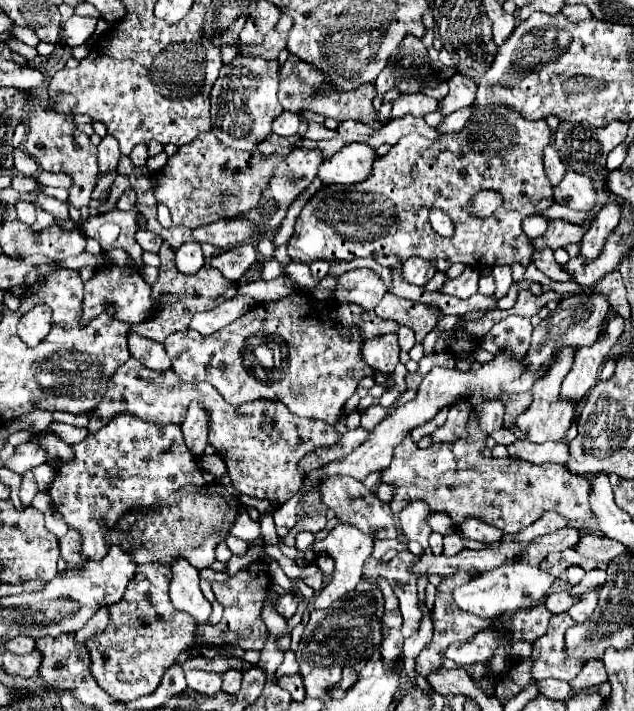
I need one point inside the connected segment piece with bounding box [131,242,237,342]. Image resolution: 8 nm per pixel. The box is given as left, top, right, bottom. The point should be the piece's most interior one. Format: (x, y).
(182, 296)

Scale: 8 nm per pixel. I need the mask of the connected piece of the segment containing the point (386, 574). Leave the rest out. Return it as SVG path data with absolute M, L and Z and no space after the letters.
M405 550L405 552L399 552L389 562L381 562L371 556L365 562L365 570L363 570L363 578L369 580L373 586L377 586L377 578L385 578L391 584L399 600L399 610L403 617L401 633L404 638L418 632L419 620L423 616L417 600L417 578L411 574L411 566L415 564L417 564L417 556Z

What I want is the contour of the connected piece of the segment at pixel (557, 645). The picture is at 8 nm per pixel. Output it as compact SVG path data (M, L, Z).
M567 612L551 616L547 632L533 642L533 656L535 656L535 664L531 668L533 678L537 680L557 678L569 682L581 672L583 662L567 658L567 650L563 642L565 630L573 624L575 622Z

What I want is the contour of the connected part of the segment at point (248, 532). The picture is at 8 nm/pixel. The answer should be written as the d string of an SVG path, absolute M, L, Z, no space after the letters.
M239 508L239 522L235 522L231 528L229 528L229 534L231 536L237 536L241 540L245 540L247 544L251 544L253 548L261 548L265 542L263 542L263 536L261 536L261 526L257 520L251 520L247 512L243 512L243 508Z

